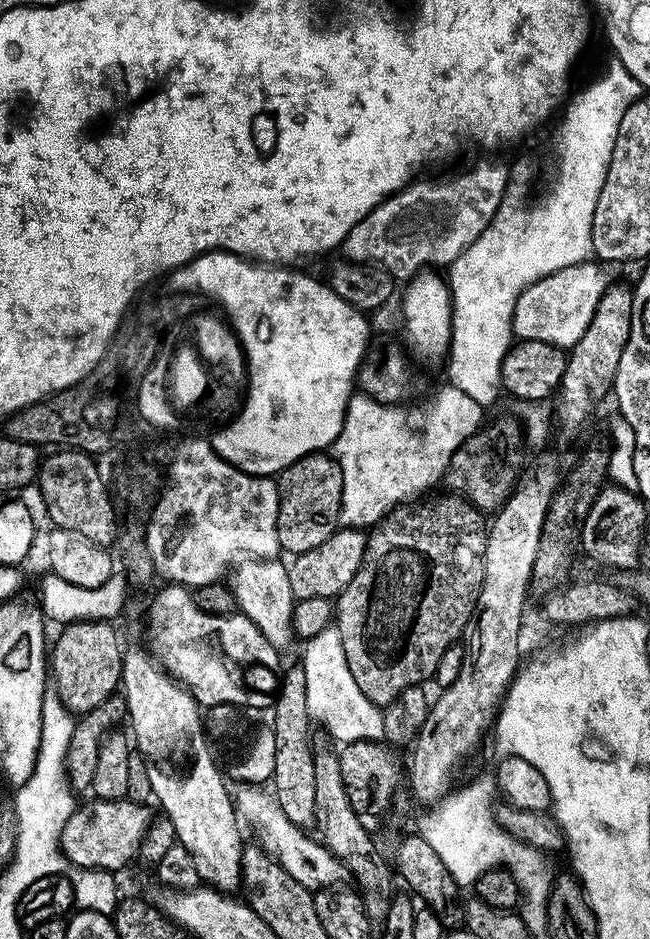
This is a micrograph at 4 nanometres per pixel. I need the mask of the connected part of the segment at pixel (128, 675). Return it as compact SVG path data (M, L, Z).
M141 648L127 649L124 652L124 665L120 675L126 716L129 721L132 719L130 736L134 741L135 751L144 756L149 766L152 795L155 802L160 803L159 811L168 816L170 822L174 822L177 841L183 848L190 850L190 858L194 858L194 867L198 869L201 881L218 892L235 893L241 887L240 871L245 847L240 842L242 824L236 815L233 793L228 793L224 776L208 749L210 740L206 735L201 705L197 704L192 693L179 680L160 667L151 651Z

